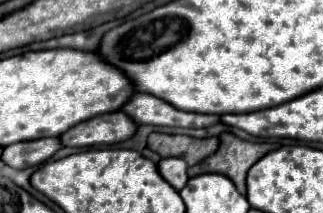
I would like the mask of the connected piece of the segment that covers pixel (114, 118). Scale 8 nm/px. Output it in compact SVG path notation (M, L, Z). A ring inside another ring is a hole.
M104 113L78 123L60 135L64 147L90 147L90 145L114 145L126 141L136 131L134 123L128 123L128 115Z

